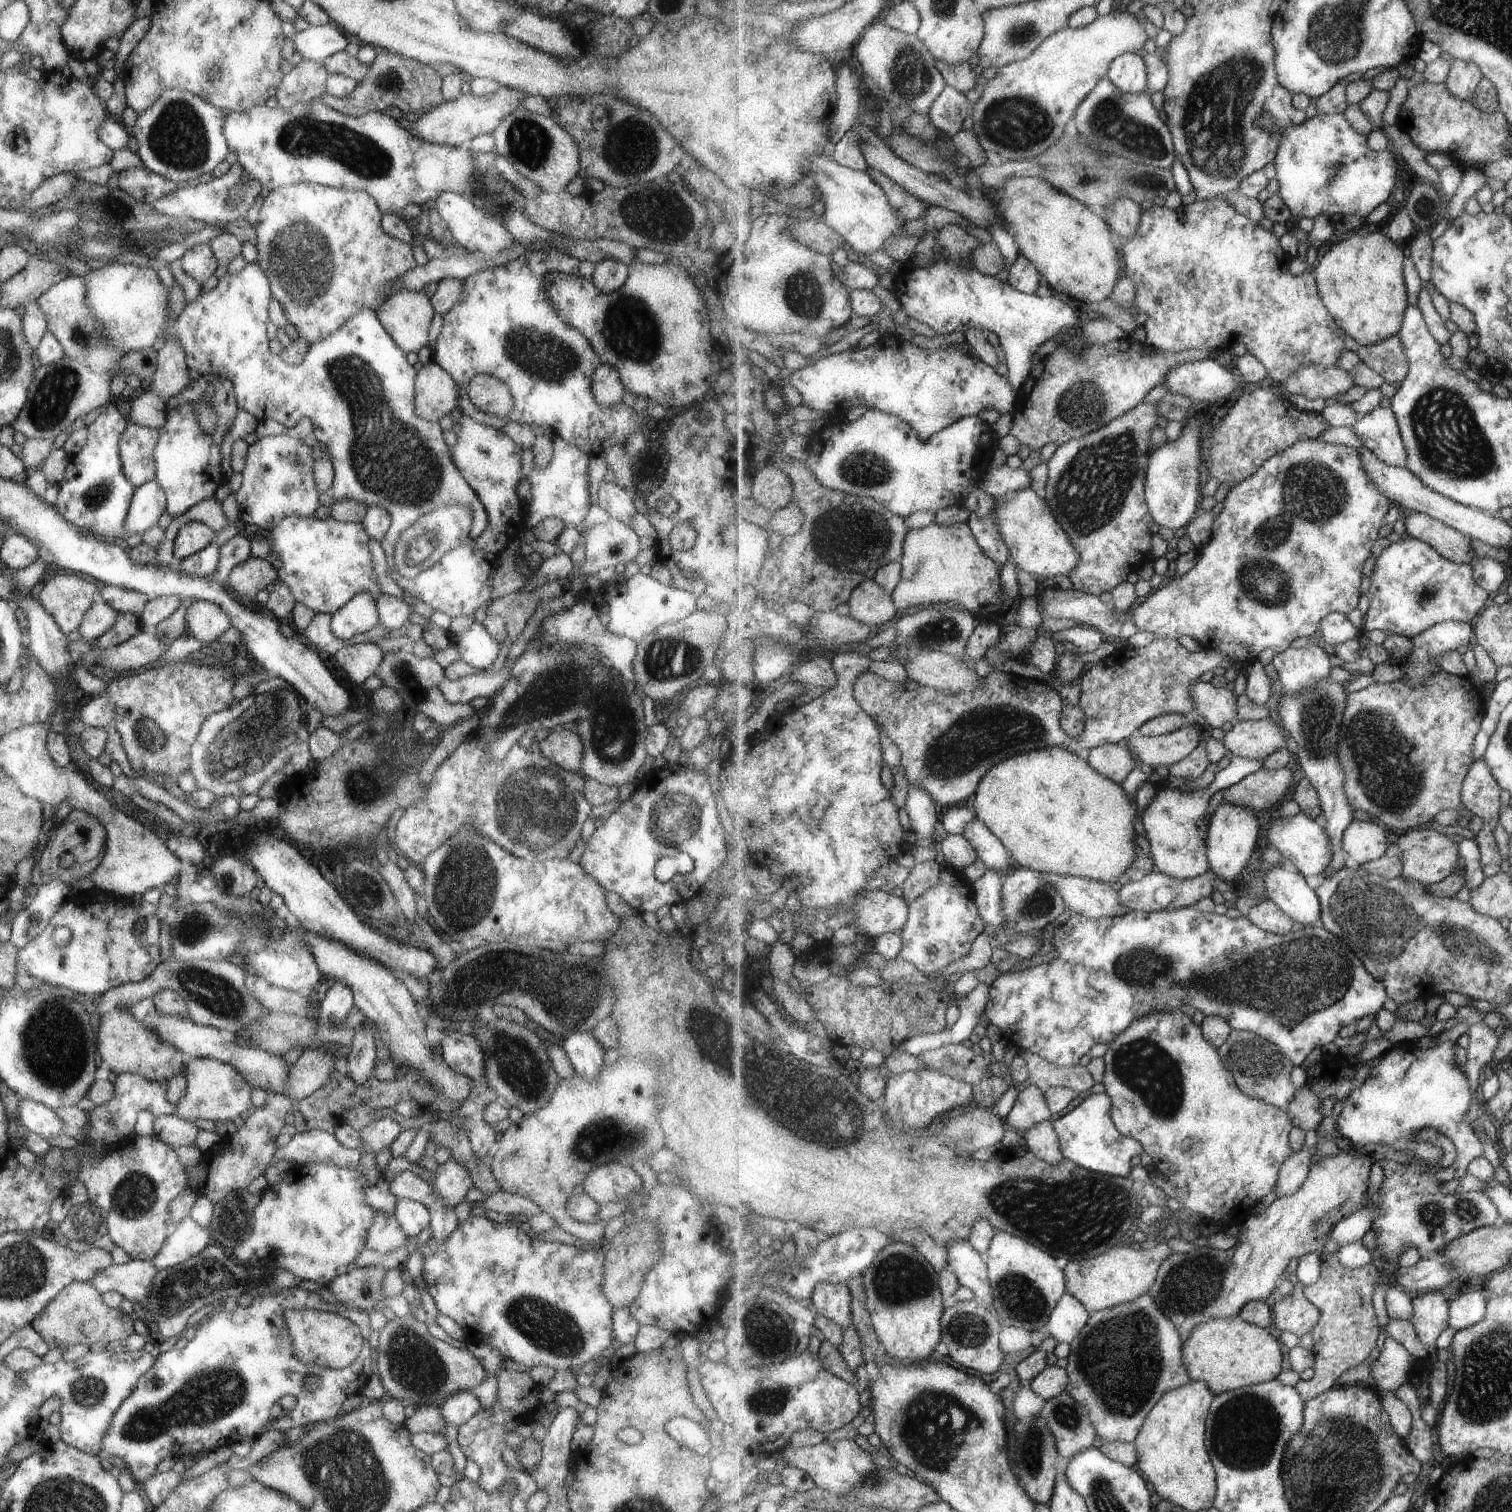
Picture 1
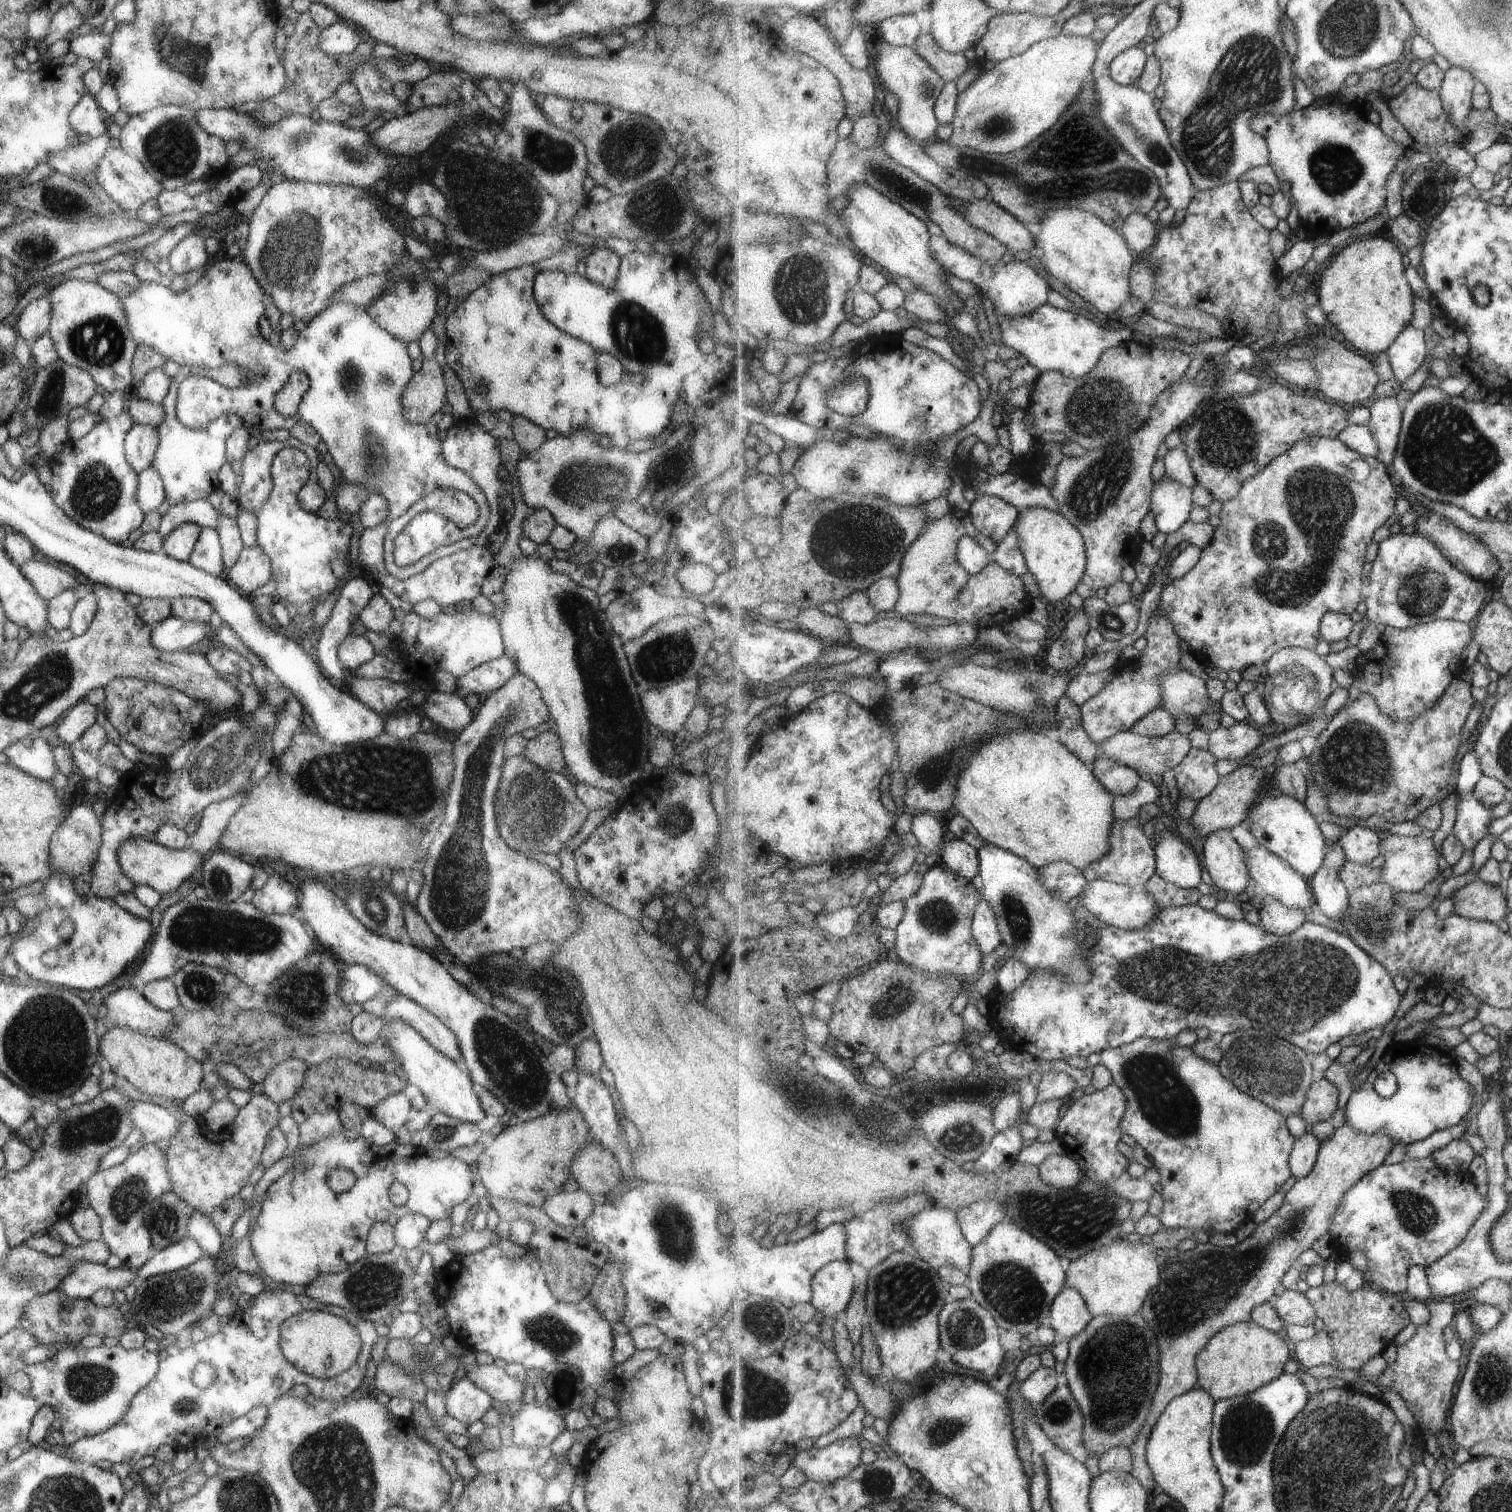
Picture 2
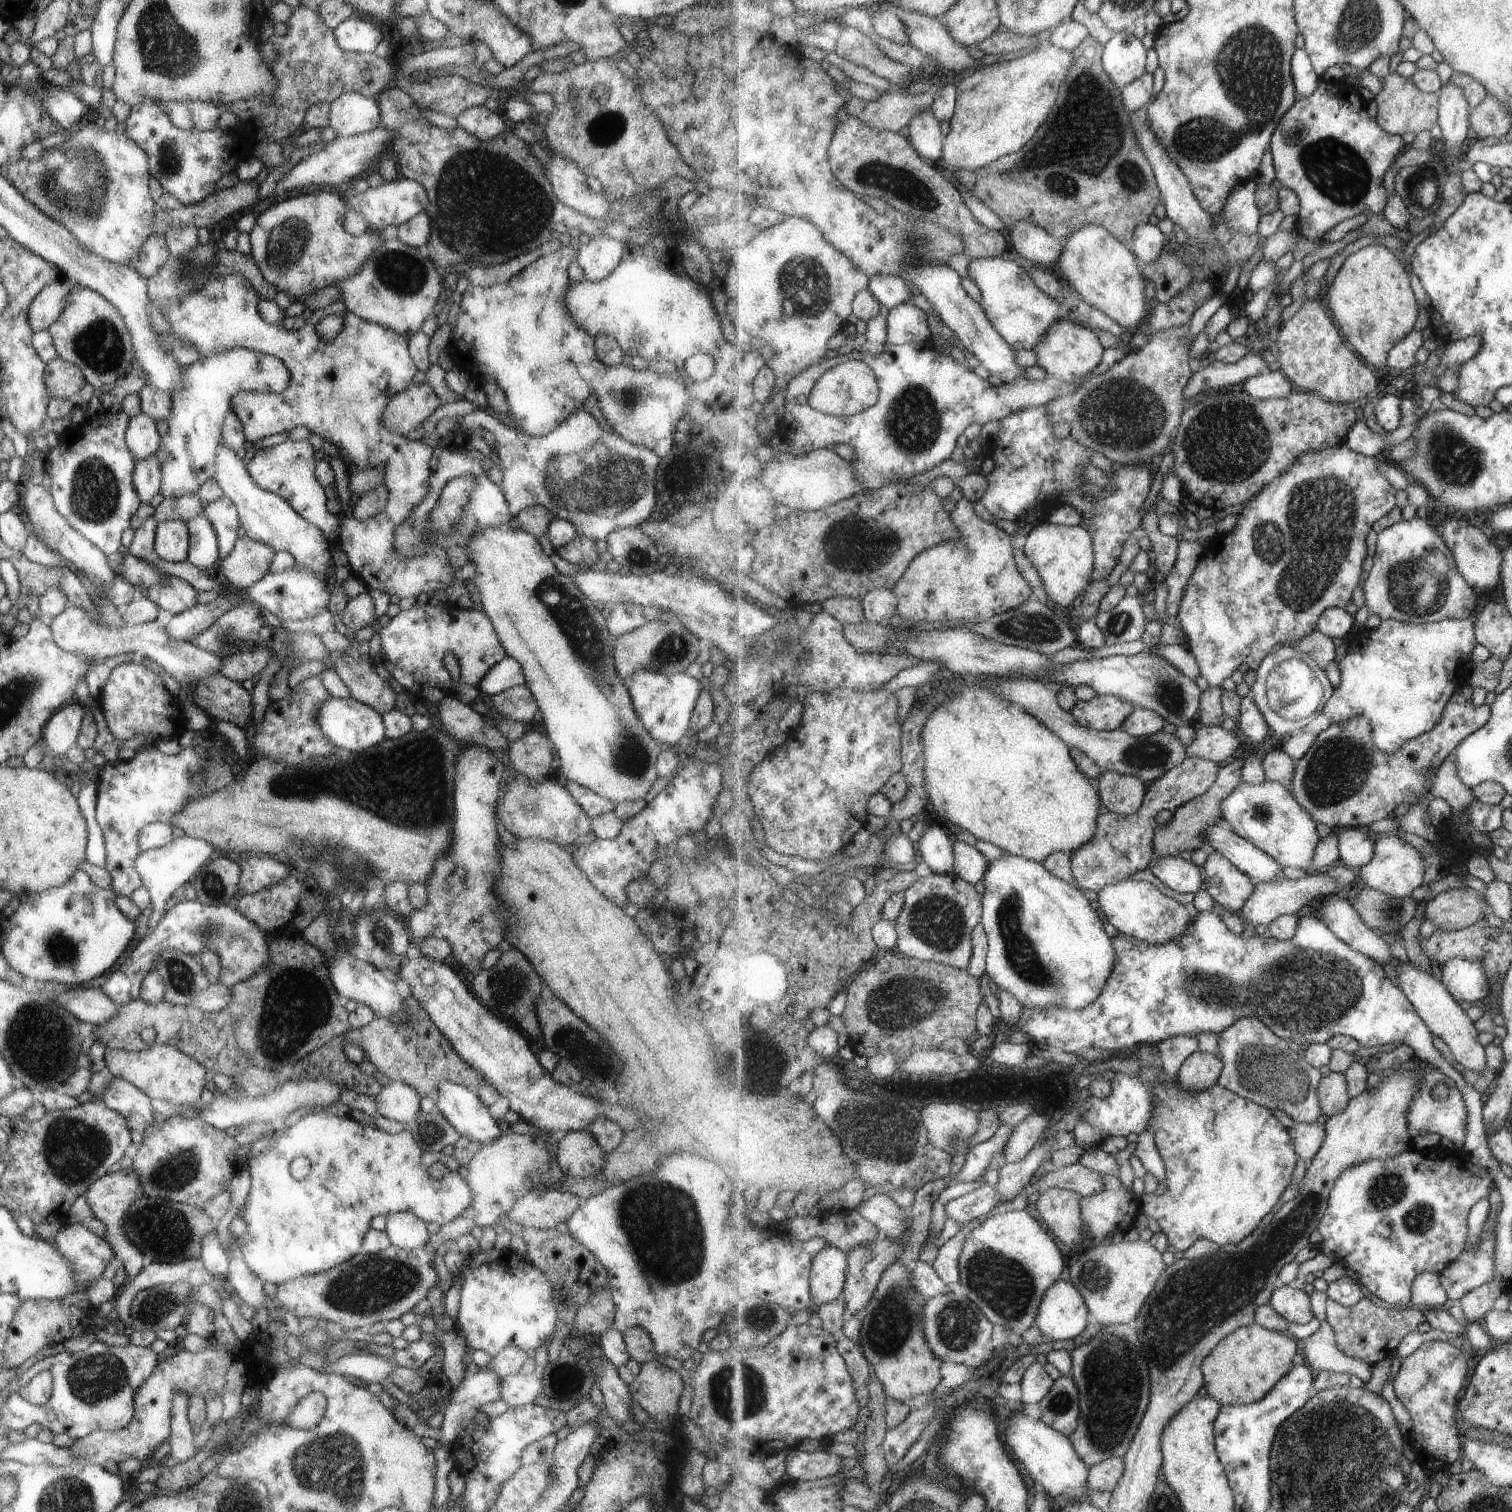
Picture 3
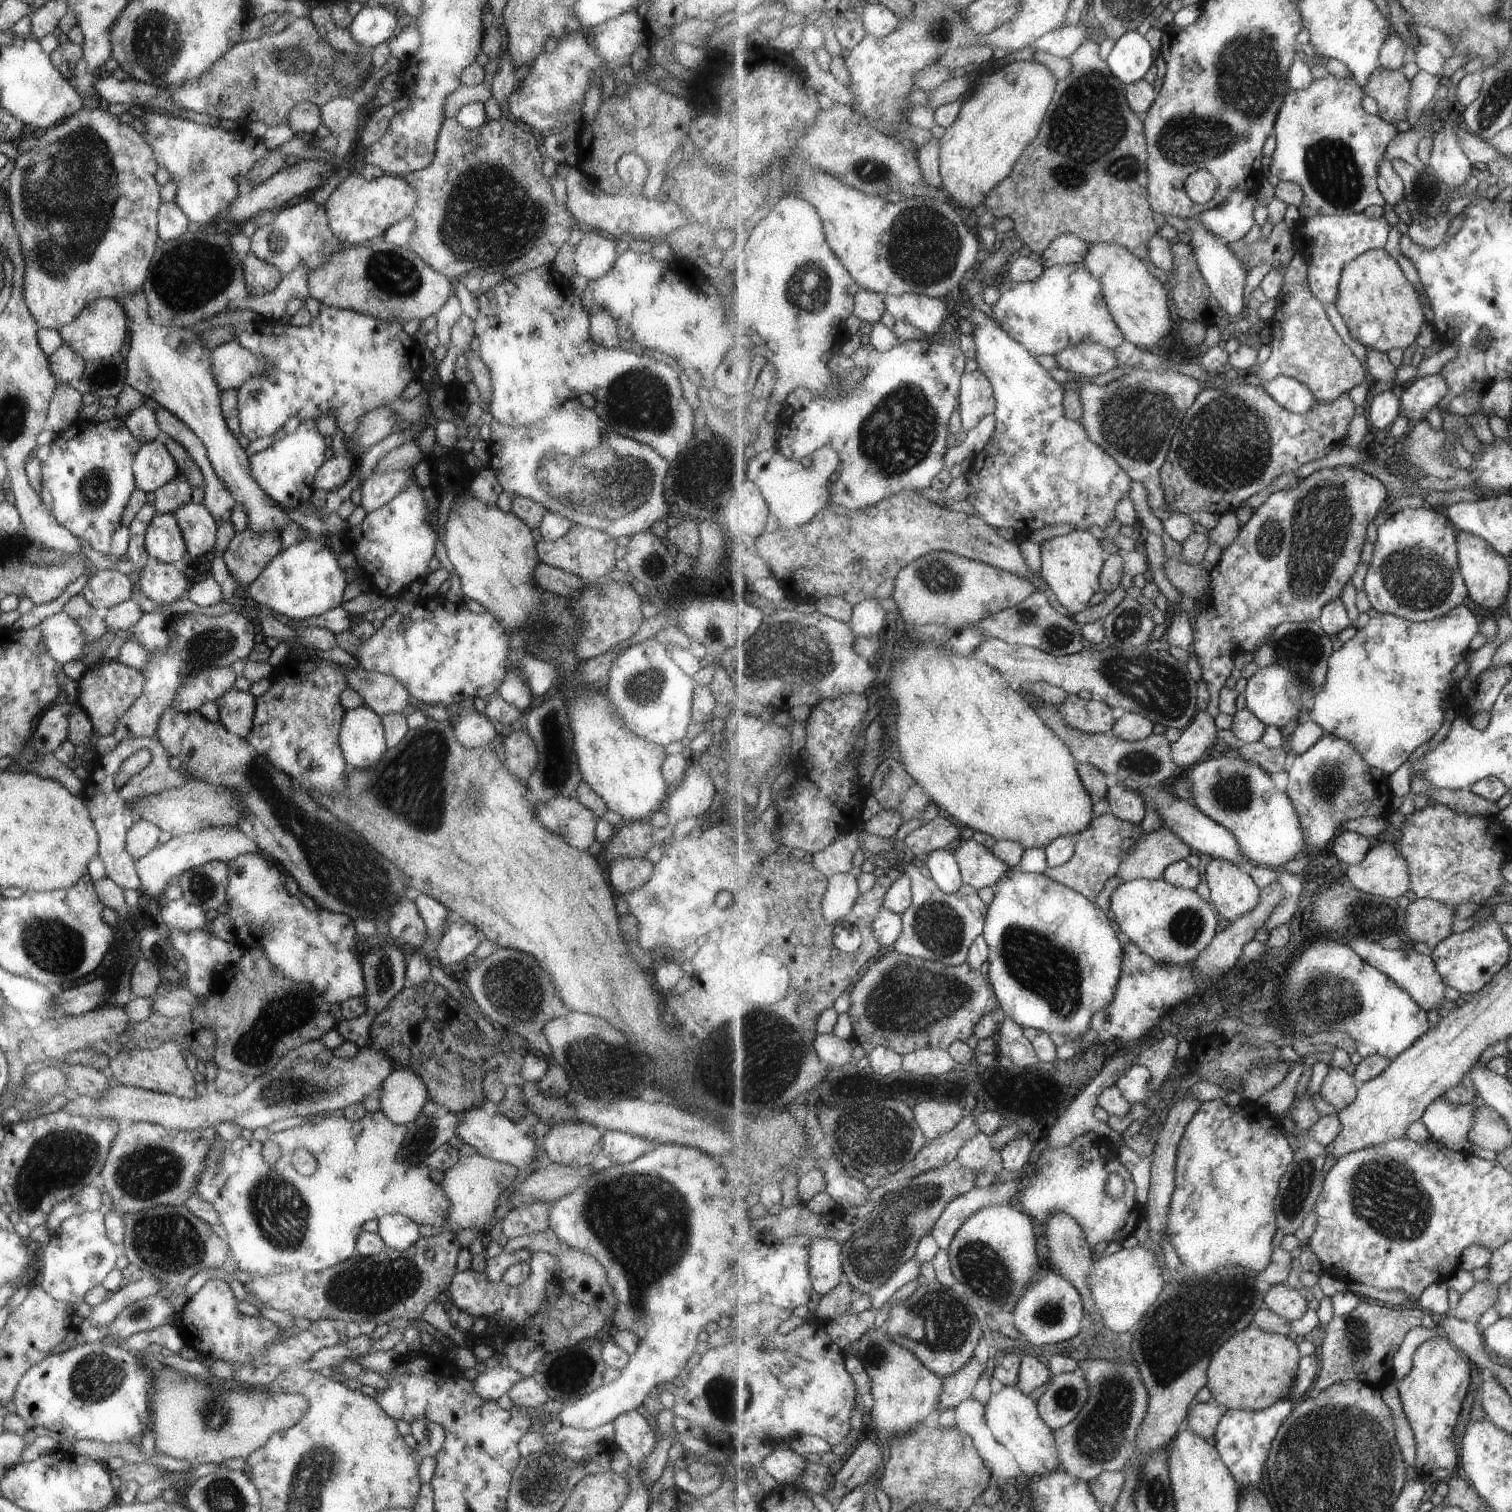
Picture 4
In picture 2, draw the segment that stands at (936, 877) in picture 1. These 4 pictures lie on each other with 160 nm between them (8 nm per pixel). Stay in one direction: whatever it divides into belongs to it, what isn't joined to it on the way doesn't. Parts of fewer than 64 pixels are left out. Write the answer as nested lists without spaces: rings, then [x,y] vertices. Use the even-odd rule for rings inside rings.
[[[914,863],[910,870],[892,881],[891,886],[880,894],[880,903],[893,903],[909,900],[924,883],[924,876],[929,872],[925,863]]]

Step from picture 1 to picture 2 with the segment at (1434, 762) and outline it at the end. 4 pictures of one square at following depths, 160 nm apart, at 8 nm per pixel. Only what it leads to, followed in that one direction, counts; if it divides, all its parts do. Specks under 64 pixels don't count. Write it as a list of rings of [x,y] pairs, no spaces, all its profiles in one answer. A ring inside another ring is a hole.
[[[1455,679],[1450,687],[1445,691],[1445,694],[1425,712],[1418,714],[1414,719],[1408,721],[1394,721],[1376,701],[1374,696],[1369,693],[1363,695],[1359,699],[1349,700],[1343,705],[1336,713],[1333,713],[1329,720],[1318,730],[1316,734],[1316,744],[1309,756],[1309,768],[1313,775],[1315,785],[1317,785],[1323,794],[1325,794],[1327,800],[1327,806],[1329,810],[1338,816],[1351,816],[1355,818],[1367,818],[1367,816],[1373,816],[1373,814],[1379,814],[1386,823],[1407,822],[1409,820],[1416,821],[1419,816],[1423,814],[1428,808],[1441,804],[1449,794],[1456,794],[1456,782],[1458,779],[1460,762],[1457,760],[1459,756],[1459,748],[1463,743],[1463,728],[1465,728],[1465,722],[1467,722],[1467,716],[1469,712],[1473,710],[1475,706],[1475,698],[1471,694],[1471,686],[1469,682]]]

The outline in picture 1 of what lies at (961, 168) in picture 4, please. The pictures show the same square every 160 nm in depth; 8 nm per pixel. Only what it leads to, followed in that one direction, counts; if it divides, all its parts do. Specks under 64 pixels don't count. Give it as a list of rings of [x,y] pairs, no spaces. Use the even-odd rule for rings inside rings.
[[[1113,9],[1106,15],[1098,16],[1095,22],[1089,23],[1087,26],[1081,28],[1073,28],[1069,26],[1059,32],[1053,33],[1037,51],[1027,57],[1027,60],[1015,61],[1008,64],[1006,67],[1002,67],[998,71],[997,75],[987,82],[984,87],[983,94],[981,94],[979,99],[973,101],[972,114],[973,120],[975,120],[975,132],[977,132],[977,136],[979,136],[981,146],[983,146],[983,149],[987,150],[989,154],[999,152],[1001,157],[1007,161],[1024,161],[1027,159],[1034,159],[1045,154],[1045,152],[1049,151],[1051,147],[1059,143],[1061,136],[1065,134],[1065,126],[1067,126],[1067,122],[1074,118],[1079,106],[1081,106],[1081,103],[1091,94],[1091,92],[1094,91],[1094,88],[1097,87],[1103,79],[1107,78],[1108,72],[1111,68],[1111,63],[1121,55],[1139,52],[1139,50],[1145,46],[1147,39],[1149,39],[1149,34],[1146,31],[1146,23],[1140,19],[1140,14],[1127,11],[1120,12],[1116,9]]]

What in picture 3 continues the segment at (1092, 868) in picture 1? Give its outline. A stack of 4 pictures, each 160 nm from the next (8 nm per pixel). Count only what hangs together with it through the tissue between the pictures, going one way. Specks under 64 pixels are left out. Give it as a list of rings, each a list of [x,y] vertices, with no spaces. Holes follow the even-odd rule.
[[[957,681],[947,683],[947,687],[956,690],[956,697],[943,703],[941,707],[931,713],[923,731],[924,741],[926,742],[926,762],[923,768],[926,772],[930,806],[933,810],[951,823],[960,826],[961,829],[968,830],[977,840],[983,839],[997,845],[998,848],[1006,850],[1009,855],[1022,856],[1040,863],[1058,852],[1069,853],[1072,856],[1084,844],[1090,843],[1098,832],[1098,818],[1102,798],[1098,789],[1093,786],[1091,777],[1088,777],[1075,762],[1071,754],[1071,746],[1062,737],[1057,736],[1050,728],[1047,728],[1047,725],[1043,724],[1037,717],[1025,712],[1017,703],[1013,704],[1001,695],[996,695],[985,683],[973,685],[973,683],[961,681],[961,686],[959,686],[959,681]]]

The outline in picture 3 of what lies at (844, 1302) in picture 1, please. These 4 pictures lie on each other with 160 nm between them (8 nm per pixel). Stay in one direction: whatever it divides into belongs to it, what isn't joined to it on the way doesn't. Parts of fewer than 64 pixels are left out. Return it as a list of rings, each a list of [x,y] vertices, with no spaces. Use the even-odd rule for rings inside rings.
[[[829,1246],[814,1258],[810,1285],[816,1308],[844,1294],[847,1269],[848,1254],[840,1248]]]

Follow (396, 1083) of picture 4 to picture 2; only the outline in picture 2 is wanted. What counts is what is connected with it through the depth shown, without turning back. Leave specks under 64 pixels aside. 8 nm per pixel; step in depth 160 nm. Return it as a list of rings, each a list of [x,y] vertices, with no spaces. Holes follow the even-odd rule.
[[[399,1091],[381,1099],[371,1108],[370,1113],[375,1122],[397,1135],[403,1123],[411,1119],[411,1103],[403,1091]]]

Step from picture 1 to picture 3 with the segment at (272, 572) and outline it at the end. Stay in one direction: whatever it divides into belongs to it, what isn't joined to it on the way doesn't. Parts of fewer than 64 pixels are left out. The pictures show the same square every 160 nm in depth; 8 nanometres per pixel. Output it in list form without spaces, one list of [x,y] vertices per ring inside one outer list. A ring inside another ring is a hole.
[[[245,536],[234,542],[231,552],[221,558],[217,574],[229,585],[246,589],[268,573],[274,550]]]

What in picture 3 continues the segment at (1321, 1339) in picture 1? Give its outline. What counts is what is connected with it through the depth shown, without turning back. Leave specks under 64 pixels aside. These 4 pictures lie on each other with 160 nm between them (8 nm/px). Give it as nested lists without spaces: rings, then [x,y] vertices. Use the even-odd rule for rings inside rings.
[[[1363,1297],[1352,1307],[1347,1307],[1339,1304],[1339,1301],[1328,1298],[1326,1314],[1327,1320],[1334,1328],[1339,1348],[1350,1357],[1365,1361],[1369,1367],[1385,1360],[1385,1358],[1391,1359],[1391,1356],[1397,1352],[1397,1346],[1401,1344],[1401,1340],[1409,1332],[1417,1331],[1419,1324],[1426,1322],[1425,1311],[1413,1304],[1409,1304],[1407,1307],[1383,1308],[1366,1297]]]

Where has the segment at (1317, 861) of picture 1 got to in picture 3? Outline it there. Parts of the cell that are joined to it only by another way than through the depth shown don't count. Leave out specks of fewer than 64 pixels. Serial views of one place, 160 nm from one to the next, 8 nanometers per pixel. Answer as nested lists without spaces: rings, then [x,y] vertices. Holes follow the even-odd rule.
[[[1265,779],[1253,785],[1243,781],[1222,800],[1222,811],[1222,818],[1231,824],[1235,832],[1275,857],[1284,867],[1299,870],[1311,868],[1323,831],[1292,790],[1283,783]]]

